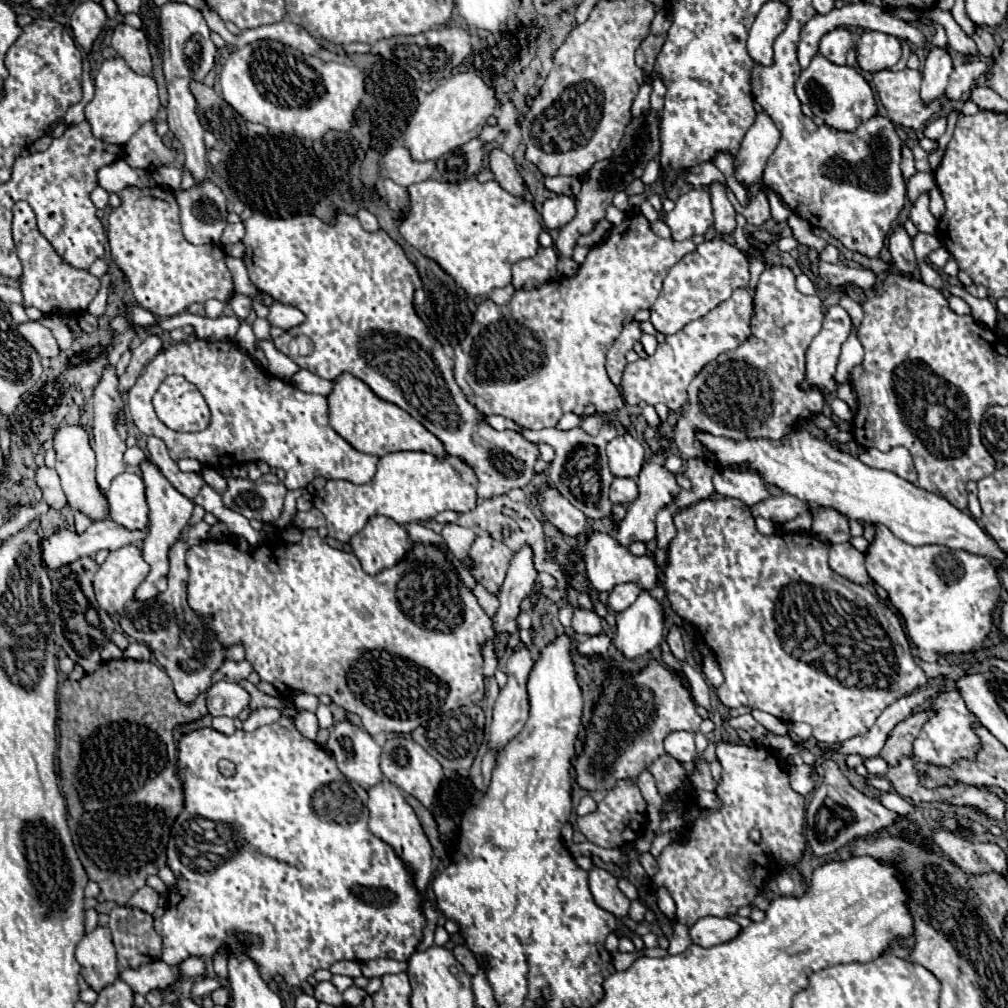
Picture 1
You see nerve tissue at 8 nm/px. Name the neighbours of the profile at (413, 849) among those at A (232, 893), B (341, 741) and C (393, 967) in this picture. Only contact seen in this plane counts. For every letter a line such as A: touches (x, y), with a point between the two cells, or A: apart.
A: touches (391, 847)
B: touches (376, 783)
C: apart

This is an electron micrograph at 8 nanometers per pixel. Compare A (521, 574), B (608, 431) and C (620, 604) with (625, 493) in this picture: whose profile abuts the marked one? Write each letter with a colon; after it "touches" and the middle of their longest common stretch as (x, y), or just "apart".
A: apart
B: touches (609, 492)
C: apart

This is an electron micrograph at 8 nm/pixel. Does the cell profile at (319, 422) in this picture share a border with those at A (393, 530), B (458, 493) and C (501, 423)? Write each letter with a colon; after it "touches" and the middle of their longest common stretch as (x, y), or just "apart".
A: apart
B: touches (358, 483)
C: apart

